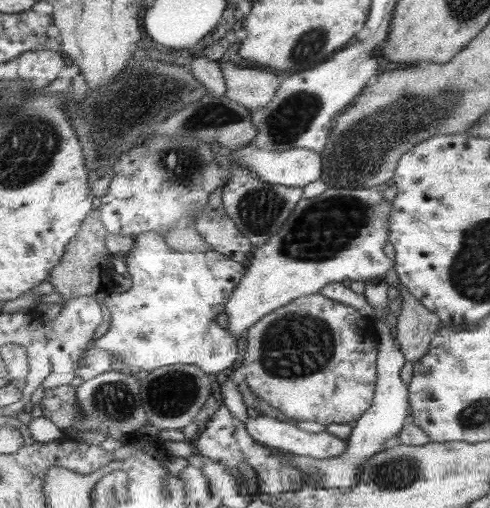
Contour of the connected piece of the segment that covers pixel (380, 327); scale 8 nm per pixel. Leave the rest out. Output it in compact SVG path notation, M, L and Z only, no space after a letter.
M379 279L371 280L371 283L364 284L364 286L364 295L367 297L367 302L377 312L374 319L379 339L378 383L373 406L357 421L356 427L348 438L346 451L338 457L319 460L313 457L284 453L290 463L305 471L309 478L314 478L315 482L319 482L323 486L332 486L333 489L351 490L355 488L360 482L359 476L362 472L362 466L377 453L387 449L388 442L391 442L392 438L399 438L404 430L405 422L409 418L410 387L409 384L405 384L401 380L401 368L405 366L407 359L401 351L397 334L393 336L391 326L385 324L383 320L386 316L385 308L389 307L389 286L385 281L379 282Z

